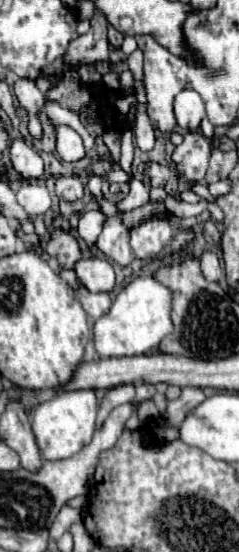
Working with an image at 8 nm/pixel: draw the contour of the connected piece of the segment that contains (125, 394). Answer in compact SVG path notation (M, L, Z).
M122 384L118 388L106 390L106 396L104 396L100 412L98 412L98 426L102 424L102 420L108 416L108 412L114 406L120 406L120 404L126 404L126 402L132 402L132 400L134 400L134 386L132 384Z

